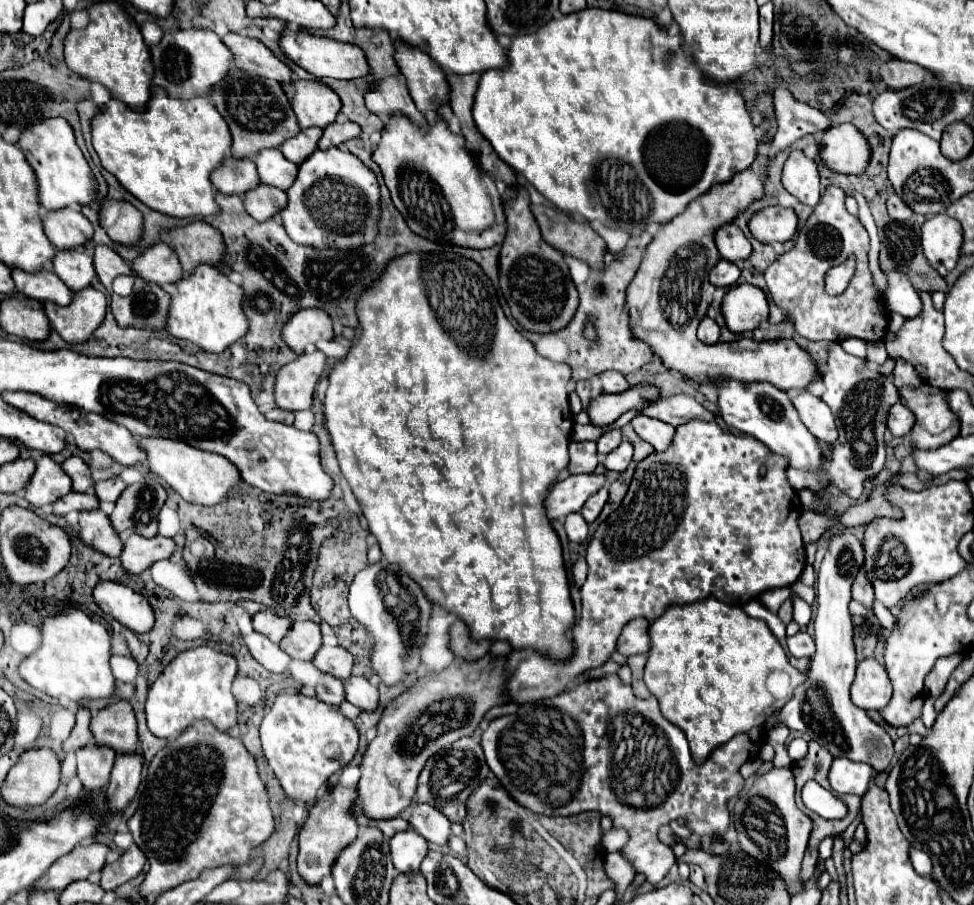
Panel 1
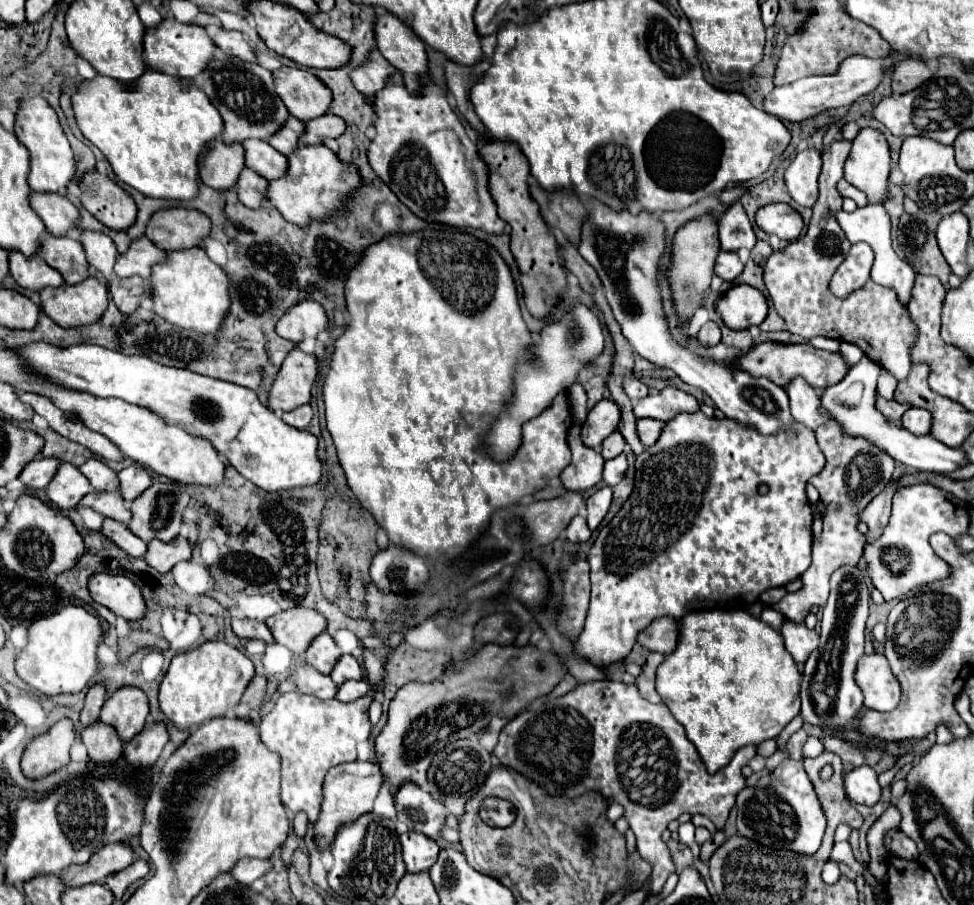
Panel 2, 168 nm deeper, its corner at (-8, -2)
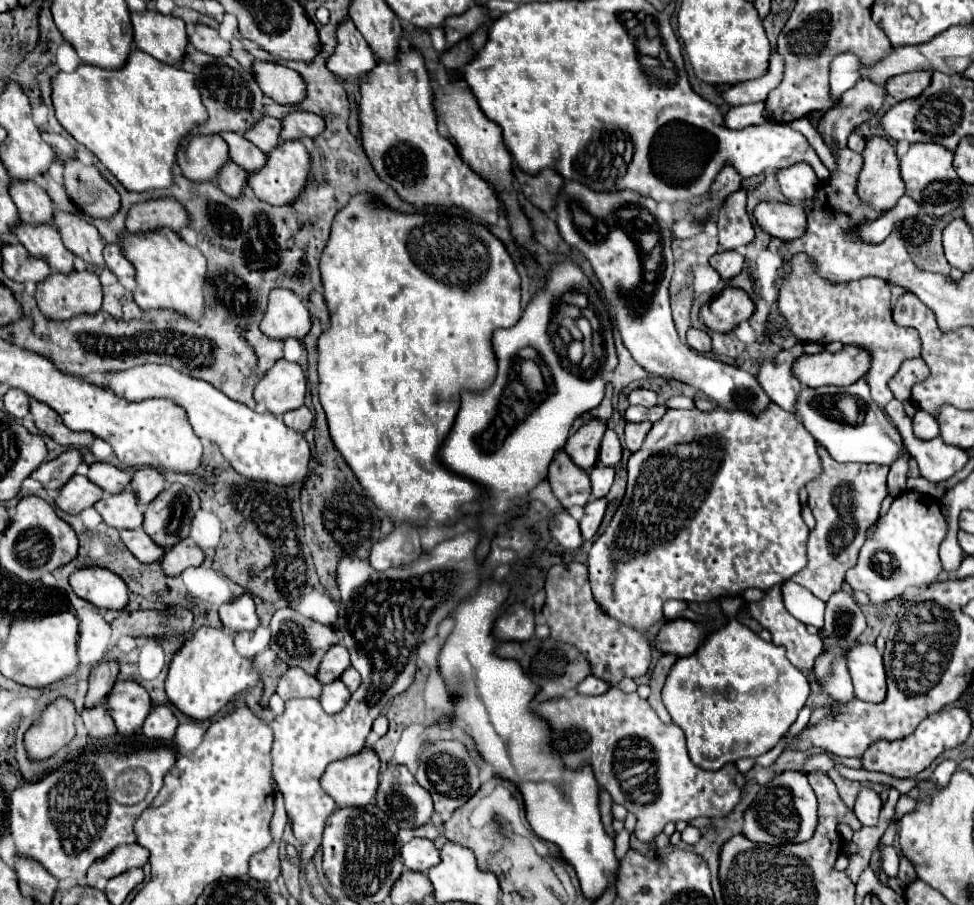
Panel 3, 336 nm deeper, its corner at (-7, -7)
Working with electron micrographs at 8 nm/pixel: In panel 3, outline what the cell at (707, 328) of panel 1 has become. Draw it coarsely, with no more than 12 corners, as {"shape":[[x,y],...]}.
{"shape":[[688,330],[688,346],[708,354],[712,340],[704,330]]}

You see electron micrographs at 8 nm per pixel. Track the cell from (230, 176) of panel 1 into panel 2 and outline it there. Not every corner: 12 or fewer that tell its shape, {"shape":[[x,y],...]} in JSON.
{"shape":[[213,141],[199,161],[205,185],[235,189],[241,143]]}

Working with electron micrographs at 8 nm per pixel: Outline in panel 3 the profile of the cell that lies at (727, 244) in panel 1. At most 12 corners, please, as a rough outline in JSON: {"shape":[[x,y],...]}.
{"shape":[[744,188],[718,212],[718,240],[740,250],[754,240]]}

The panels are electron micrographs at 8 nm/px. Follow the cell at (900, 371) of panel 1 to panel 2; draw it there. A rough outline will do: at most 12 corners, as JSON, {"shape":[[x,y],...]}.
{"shape":[[851,141],[821,149],[807,233],[767,259],[787,331],[859,345],[897,381],[919,333],[869,279],[829,291],[851,247],[833,211]]}

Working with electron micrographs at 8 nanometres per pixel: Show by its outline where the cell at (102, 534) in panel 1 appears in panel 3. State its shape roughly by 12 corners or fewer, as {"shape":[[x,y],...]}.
{"shape":[[120,530],[124,546],[144,564],[156,562],[164,548],[144,530]]}

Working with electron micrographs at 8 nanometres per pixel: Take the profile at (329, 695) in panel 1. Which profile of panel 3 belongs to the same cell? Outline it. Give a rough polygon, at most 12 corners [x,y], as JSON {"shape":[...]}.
{"shape":[[288,668],[276,692],[282,700],[320,698],[322,684]]}

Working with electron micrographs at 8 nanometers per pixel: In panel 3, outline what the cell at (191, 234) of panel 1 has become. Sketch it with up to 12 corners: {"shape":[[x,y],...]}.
{"shape":[[172,198],[134,204],[126,228],[144,234],[188,224],[186,208]]}

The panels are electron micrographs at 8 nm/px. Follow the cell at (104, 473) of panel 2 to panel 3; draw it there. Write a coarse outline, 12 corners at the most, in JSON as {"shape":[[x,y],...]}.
{"shape":[[94,462],[88,480],[108,494],[128,488],[132,474]]}

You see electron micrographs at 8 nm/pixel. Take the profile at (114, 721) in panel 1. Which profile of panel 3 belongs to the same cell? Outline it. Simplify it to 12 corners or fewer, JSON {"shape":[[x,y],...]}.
{"shape":[[118,682],[104,706],[118,734],[130,736],[150,714],[136,682]]}

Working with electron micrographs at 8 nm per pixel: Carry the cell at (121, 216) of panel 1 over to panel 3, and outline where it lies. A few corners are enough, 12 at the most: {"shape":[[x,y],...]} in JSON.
{"shape":[[66,162],[64,184],[86,216],[108,220],[118,190],[96,166]]}

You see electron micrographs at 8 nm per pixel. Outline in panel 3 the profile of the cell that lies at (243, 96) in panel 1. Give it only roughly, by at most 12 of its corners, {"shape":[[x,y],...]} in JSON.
{"shape":[[194,48],[182,62],[208,110],[198,134],[244,134],[264,92],[234,58]]}

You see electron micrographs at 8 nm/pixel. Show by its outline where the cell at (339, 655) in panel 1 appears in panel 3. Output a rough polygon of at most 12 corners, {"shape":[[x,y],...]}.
{"shape":[[352,666],[344,670],[340,680],[350,692],[360,686],[360,674]]}

